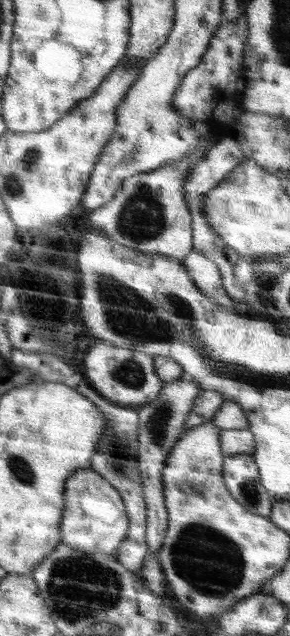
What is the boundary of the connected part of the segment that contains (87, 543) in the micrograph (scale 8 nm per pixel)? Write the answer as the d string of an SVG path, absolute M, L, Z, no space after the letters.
M74 470L66 483L66 519L62 520L61 544L90 553L115 556L129 528L122 496L94 470Z

